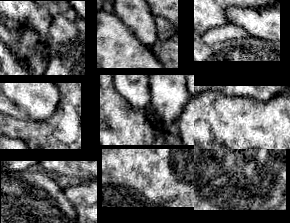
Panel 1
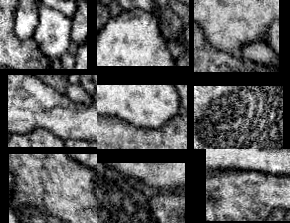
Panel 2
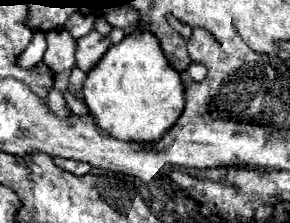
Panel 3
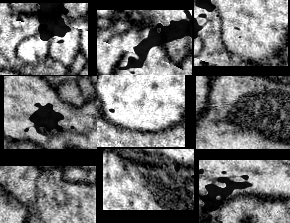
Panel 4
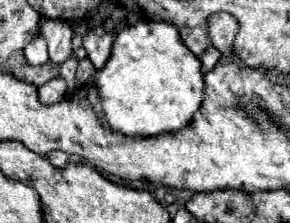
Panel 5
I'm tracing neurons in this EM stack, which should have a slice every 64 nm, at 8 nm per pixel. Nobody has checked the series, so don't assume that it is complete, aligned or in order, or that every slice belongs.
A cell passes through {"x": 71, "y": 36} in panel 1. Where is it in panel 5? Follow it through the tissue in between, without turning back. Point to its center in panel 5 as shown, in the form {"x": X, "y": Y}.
{"x": 56, "y": 90}

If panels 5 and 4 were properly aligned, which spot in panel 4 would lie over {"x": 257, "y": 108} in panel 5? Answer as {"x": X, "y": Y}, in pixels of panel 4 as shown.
{"x": 274, "y": 112}

